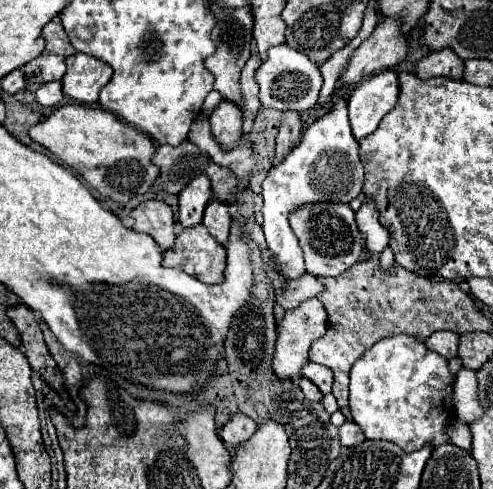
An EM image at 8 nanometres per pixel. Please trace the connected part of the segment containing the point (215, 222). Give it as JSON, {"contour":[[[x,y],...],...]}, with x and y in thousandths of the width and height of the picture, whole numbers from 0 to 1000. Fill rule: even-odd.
{"contour":[[[426,409],[422,425],[414,429],[410,458],[422,466],[422,474],[438,487],[438,495],[458,499],[462,470],[467,470],[467,434],[462,417],[446,409]]]}

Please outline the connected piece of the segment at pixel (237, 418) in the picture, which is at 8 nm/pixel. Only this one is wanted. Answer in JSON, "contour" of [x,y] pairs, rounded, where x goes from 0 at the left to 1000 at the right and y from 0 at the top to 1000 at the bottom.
{"contour":[[[475,847],[446,879],[446,896],[458,908],[458,916],[467,924],[475,924],[491,904],[507,900],[511,888],[519,883],[519,867],[511,855],[503,855],[499,847]]]}

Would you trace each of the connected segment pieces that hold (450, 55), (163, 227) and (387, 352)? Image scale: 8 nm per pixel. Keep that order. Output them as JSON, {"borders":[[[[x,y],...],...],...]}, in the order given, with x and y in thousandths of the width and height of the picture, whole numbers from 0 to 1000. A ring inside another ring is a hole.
{"borders":[[[[913,98],[876,106],[844,131],[844,155],[852,164],[868,164],[880,155],[905,155],[917,164],[933,164],[937,147],[941,147],[941,127]]],[[[320,409],[288,413],[264,434],[272,446],[272,470],[304,479],[329,511],[341,511],[353,499],[353,438],[349,425]]],[[[791,687],[746,712],[710,757],[710,847],[746,900],[787,900],[819,924],[860,908],[909,904],[905,871],[921,851],[921,781],[909,736],[844,687]]]]}

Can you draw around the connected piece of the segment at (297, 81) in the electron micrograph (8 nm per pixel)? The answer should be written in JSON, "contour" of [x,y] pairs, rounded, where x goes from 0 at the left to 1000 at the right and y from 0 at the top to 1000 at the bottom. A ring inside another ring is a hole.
{"contour":[[[572,90],[572,94],[552,94],[544,102],[544,123],[531,127],[531,135],[523,139],[519,168],[527,176],[527,209],[535,221],[621,229],[645,213],[645,188],[653,180],[653,151],[645,135],[633,131],[633,123],[625,123],[625,115]]]}

